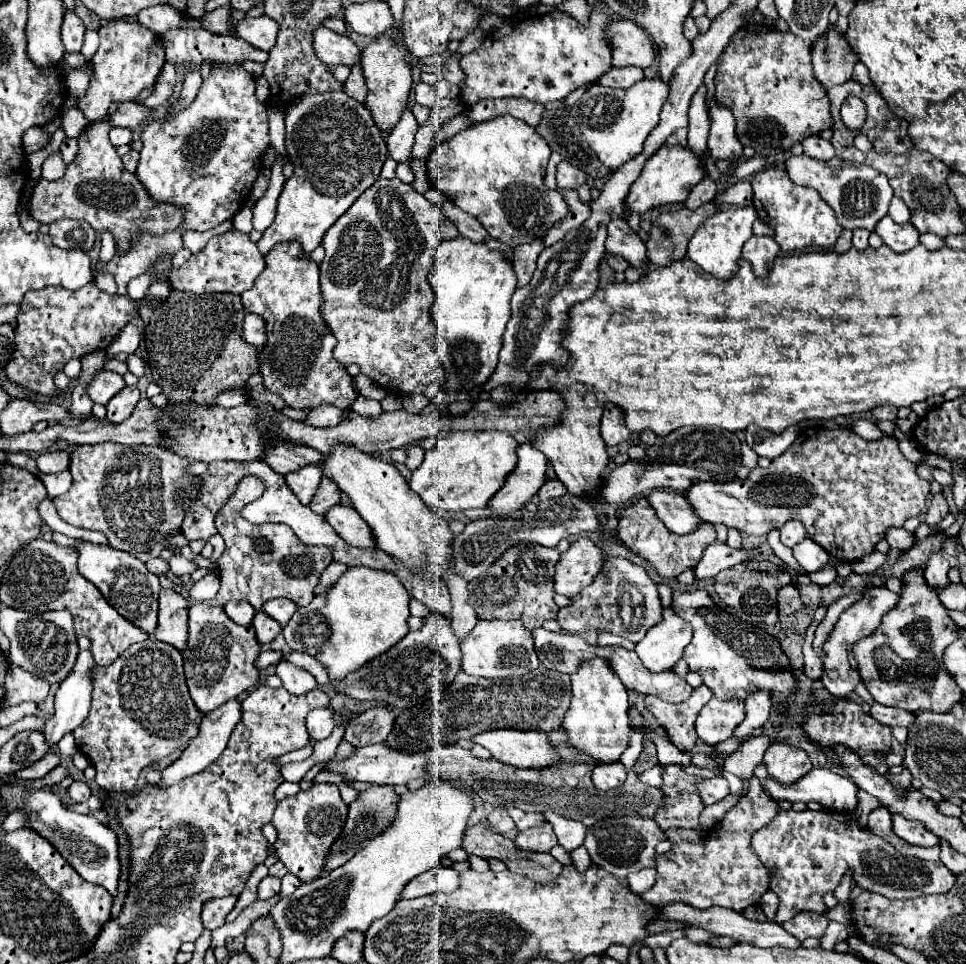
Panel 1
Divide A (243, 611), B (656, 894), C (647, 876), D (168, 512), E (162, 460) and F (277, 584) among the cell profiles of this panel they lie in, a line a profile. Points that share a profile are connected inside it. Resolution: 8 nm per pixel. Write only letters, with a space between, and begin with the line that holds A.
A
B
C
D E
F

